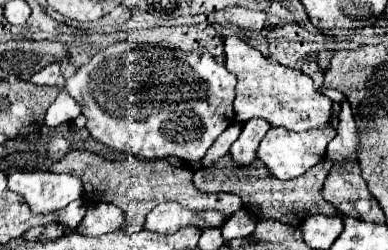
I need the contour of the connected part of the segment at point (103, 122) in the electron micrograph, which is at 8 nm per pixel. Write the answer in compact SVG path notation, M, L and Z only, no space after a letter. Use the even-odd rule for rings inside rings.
M134 41L108 45L106 49L98 51L86 65L76 69L76 73L64 83L66 93L70 93L70 97L80 103L82 113L88 119L86 129L94 139L112 149L126 151L142 159L178 157L188 163L202 159L216 137L236 121L232 107L236 95L234 87L236 77L230 75L228 69L220 65L210 51L188 53Z

